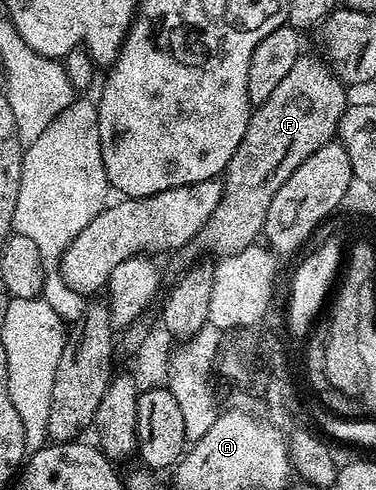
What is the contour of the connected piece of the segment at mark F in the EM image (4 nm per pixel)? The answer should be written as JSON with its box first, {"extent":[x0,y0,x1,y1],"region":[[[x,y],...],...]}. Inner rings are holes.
{"extent":[192,55,348,259],"region":[[[300,55],[296,63],[292,63],[292,68],[277,85],[276,91],[272,91],[272,95],[268,95],[268,99],[264,99],[264,103],[251,112],[248,131],[244,131],[244,139],[240,139],[240,147],[236,147],[236,155],[232,155],[226,168],[220,203],[216,211],[212,211],[208,223],[204,223],[193,239],[192,249],[196,252],[215,253],[215,258],[221,259],[255,244],[263,236],[268,207],[272,207],[272,195],[276,195],[276,191],[288,183],[292,171],[296,171],[296,167],[300,167],[300,163],[304,163],[312,151],[320,151],[320,147],[335,140],[340,119],[348,108],[343,78],[321,56],[306,56]]]}

